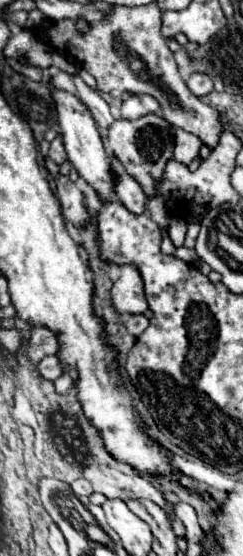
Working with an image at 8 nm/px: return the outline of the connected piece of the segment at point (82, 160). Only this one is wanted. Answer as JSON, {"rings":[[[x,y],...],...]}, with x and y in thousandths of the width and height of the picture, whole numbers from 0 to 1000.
{"rings":[[[210,153],[210,174],[226,182],[226,203],[235,203],[235,221],[243,221],[243,239],[284,282],[284,293],[317,304],[317,311],[383,333],[383,340],[399,344],[407,358],[449,362],[465,351],[465,336],[473,336],[473,315],[457,315],[457,282],[432,275],[407,232],[391,214],[374,210],[366,196],[325,182],[325,174],[309,174],[300,167],[251,164],[235,156]]]}

